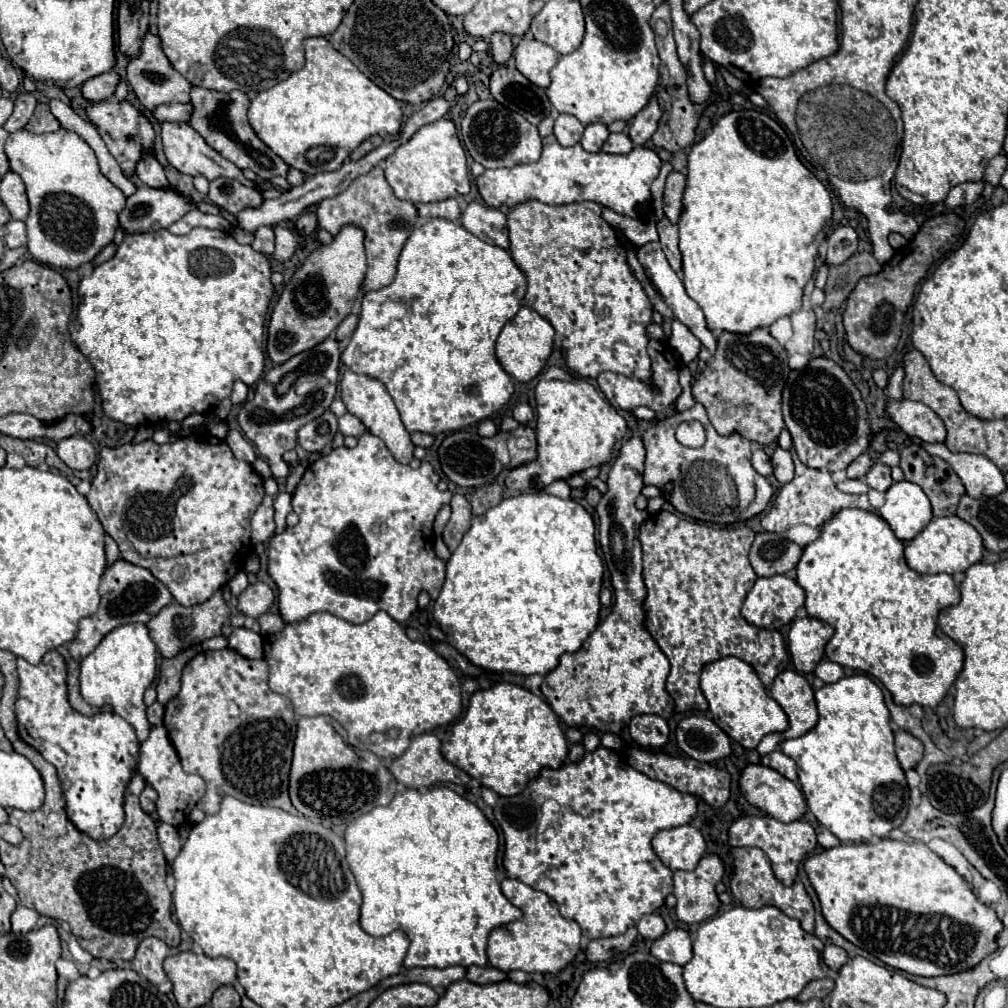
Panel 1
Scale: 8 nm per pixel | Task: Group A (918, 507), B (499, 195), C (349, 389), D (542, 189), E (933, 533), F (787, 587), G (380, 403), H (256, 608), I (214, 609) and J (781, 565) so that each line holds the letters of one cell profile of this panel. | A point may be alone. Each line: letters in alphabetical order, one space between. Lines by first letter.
A
B D
C G
E
F
H
I
J

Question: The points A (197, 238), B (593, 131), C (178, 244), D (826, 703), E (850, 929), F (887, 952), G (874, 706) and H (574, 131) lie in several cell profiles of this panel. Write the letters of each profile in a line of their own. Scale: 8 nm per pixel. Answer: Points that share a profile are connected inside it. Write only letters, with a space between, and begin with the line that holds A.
A C
B
D G
E F
H

